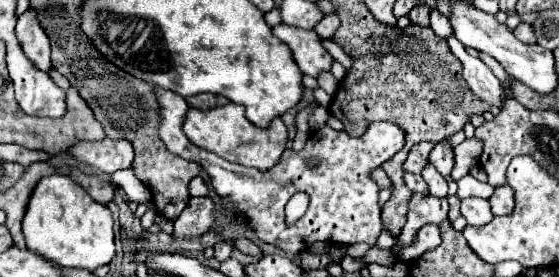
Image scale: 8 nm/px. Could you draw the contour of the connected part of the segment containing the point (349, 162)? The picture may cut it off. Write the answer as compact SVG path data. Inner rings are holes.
M153 86L153 92L159 102L159 138L167 150L175 156L199 164L207 172L217 196L223 200L225 210L245 214L249 226L257 232L257 238L261 242L275 244L291 254L303 252L305 244L313 242L333 242L345 246L357 242L377 242L381 234L379 186L369 178L369 174L385 160L393 158L397 150L401 150L405 144L405 134L401 128L389 122L373 122L363 136L353 138L347 132L337 132L325 126L309 134L309 140L301 152L293 152L289 148L283 152L281 164L269 172L257 172L255 168L233 164L213 152L197 148L183 132L183 122L189 110L185 98L159 86ZM307 158L319 158L321 164L309 168ZM297 192L309 194L309 208L303 218L287 226L285 204Z

